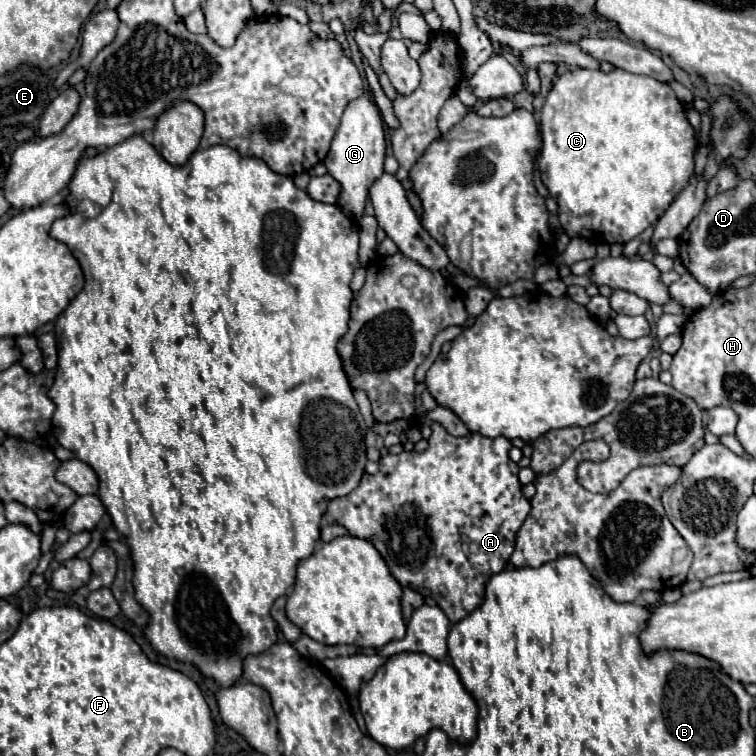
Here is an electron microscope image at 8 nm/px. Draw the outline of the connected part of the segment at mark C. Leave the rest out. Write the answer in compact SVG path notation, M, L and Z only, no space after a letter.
M577 68L577 70L567 70L565 74L557 76L553 82L553 88L545 96L545 104L541 108L541 136L543 136L543 150L539 158L539 172L541 180L551 192L551 196L559 204L559 222L567 230L571 238L579 236L591 242L605 242L605 244L625 244L633 238L637 238L645 228L653 226L659 216L665 212L665 208L673 202L673 196L685 186L685 180L693 174L693 154L697 148L697 132L689 124L685 106L677 100L675 92L671 90L669 84L663 84L659 80L653 80L651 76L641 76L641 74L631 74L627 70L613 70L613 72L601 72L601 70L587 70L587 68Z

